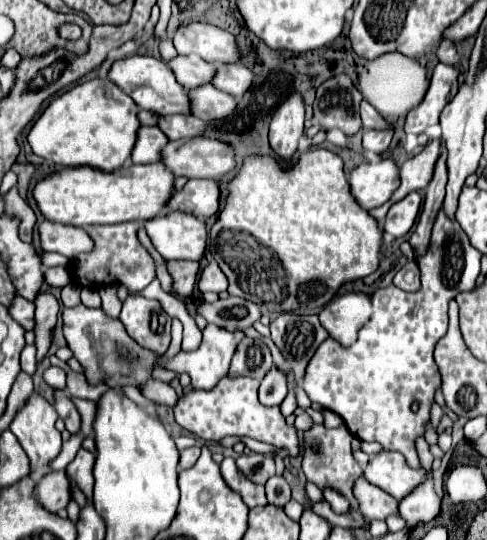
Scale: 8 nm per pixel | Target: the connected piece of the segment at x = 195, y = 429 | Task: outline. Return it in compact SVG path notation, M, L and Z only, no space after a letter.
M239 377L239 379L221 379L221 383L211 391L199 391L193 389L191 393L185 393L185 397L179 399L175 407L175 421L187 429L189 433L195 433L197 437L205 441L221 441L229 435L247 435L257 441L285 447L289 455L299 453L299 439L295 427L289 427L279 411L279 407L263 407L257 399L257 379L251 377Z

